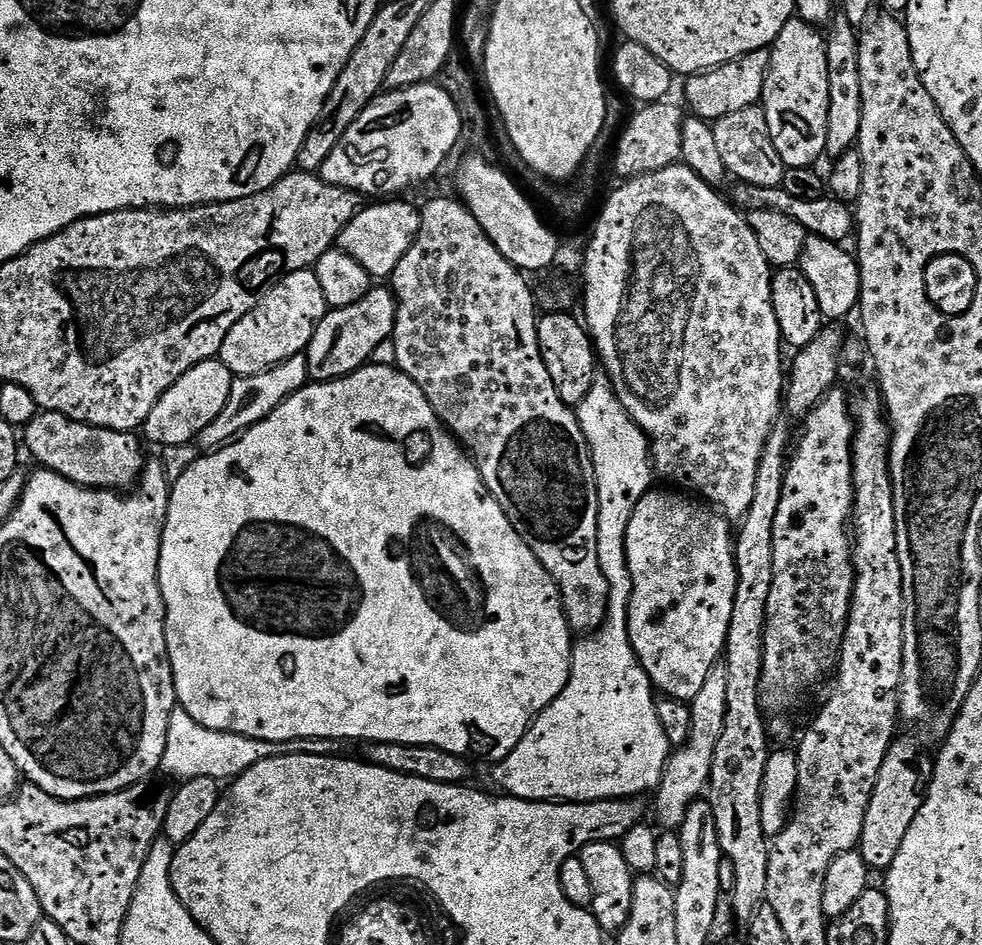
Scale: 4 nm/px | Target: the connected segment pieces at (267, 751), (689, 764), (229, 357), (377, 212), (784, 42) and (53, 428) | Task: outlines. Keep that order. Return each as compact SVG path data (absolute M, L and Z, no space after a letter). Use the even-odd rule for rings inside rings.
M177 706L170 714L166 750L160 768L168 776L177 776L177 781L180 782L193 780L199 776L211 776L217 771L215 768L224 768L225 781L231 782L246 770L250 770L250 766L258 766L258 762L266 762L266 758L274 758L275 756L331 756L339 753L340 748L342 748L342 744L339 740L306 738L290 742L266 742L258 738L246 738L242 734L210 730L206 726L194 722L194 718L190 718L190 714L186 714L184 708Z
M718 662L710 670L710 674L706 674L702 690L698 690L698 694L690 702L692 705L690 738L669 755L668 764L664 768L664 777L660 780L659 788L655 789L657 820L655 823L661 829L678 830L686 818L686 810L690 810L690 806L705 795L714 762L714 749L718 747L718 737L722 734L722 725L726 722L726 689L726 666L723 662Z
M315 271L289 272L226 334L226 342L222 342L222 350L218 359L230 370L233 377L262 374L276 364L286 362L286 358L301 355L307 349L310 338L318 326L318 322L330 311L326 298L322 294L322 286L318 283Z
M388 198L383 202L372 202L369 206L361 207L360 211L350 221L338 241L338 246L358 266L362 266L373 278L391 277L392 271L402 262L406 250L414 242L420 229L420 214L417 205L403 204L400 198Z
M793 18L782 26L782 34L770 49L762 107L774 150L778 150L785 168L811 168L819 156L825 155L826 114L830 110L825 39L817 25Z
M43 410L37 411L36 417L25 424L22 429L22 444L28 447L28 452L37 460L37 465L43 466L47 471L58 474L62 478L66 478L70 482L75 484L81 484L83 488L102 488L105 490L128 490L133 487L139 481L141 472L144 471L144 465L146 463L146 455L144 456L144 448L140 445L141 437L136 432L119 432L118 430L110 430L109 428L99 428L98 426L90 426L89 424L83 424L77 420L71 420L66 418L62 414L57 412L45 412Z

